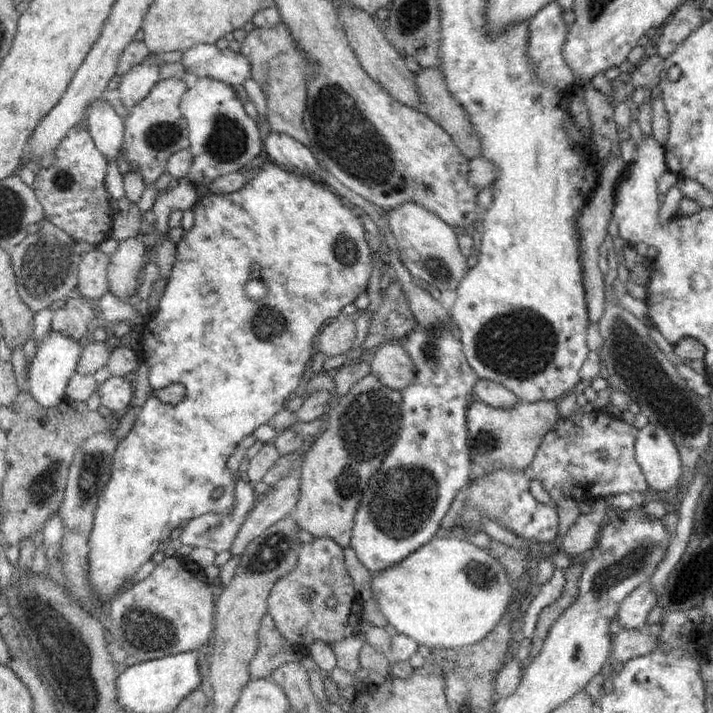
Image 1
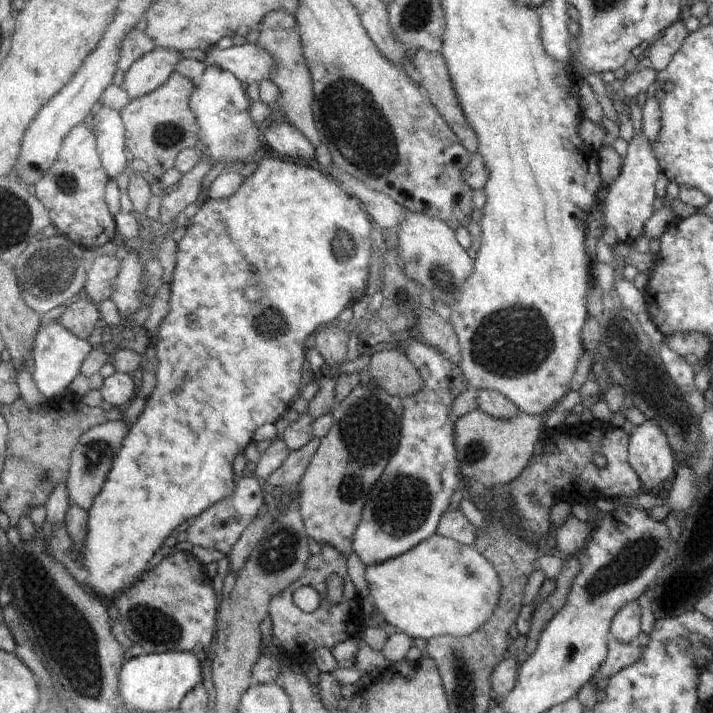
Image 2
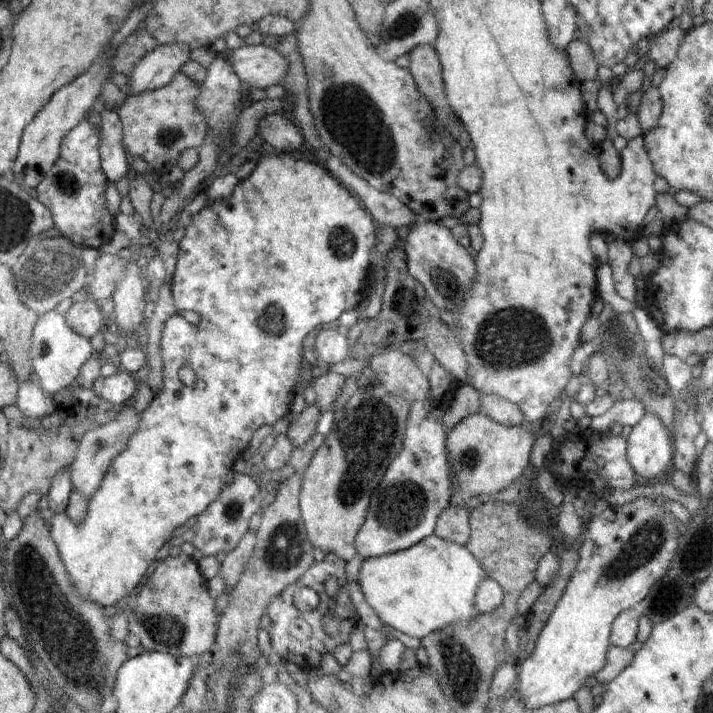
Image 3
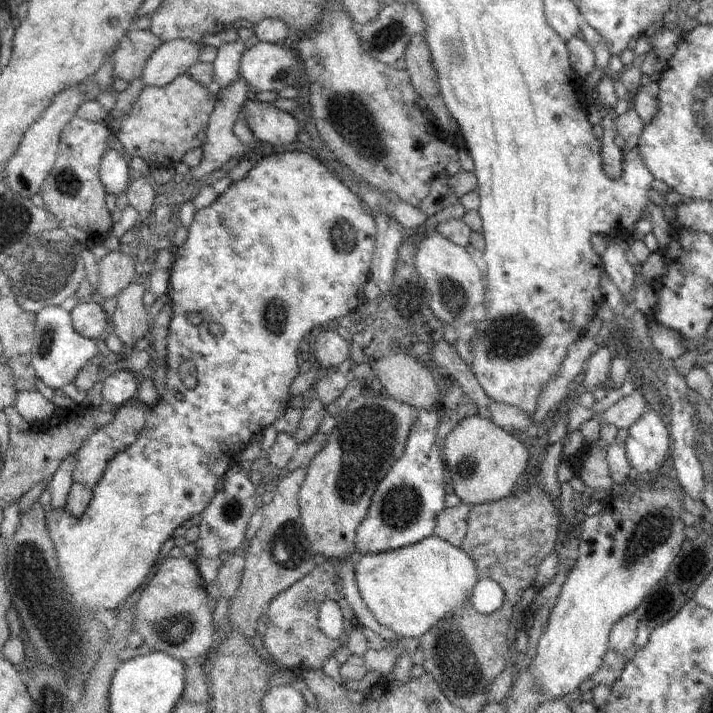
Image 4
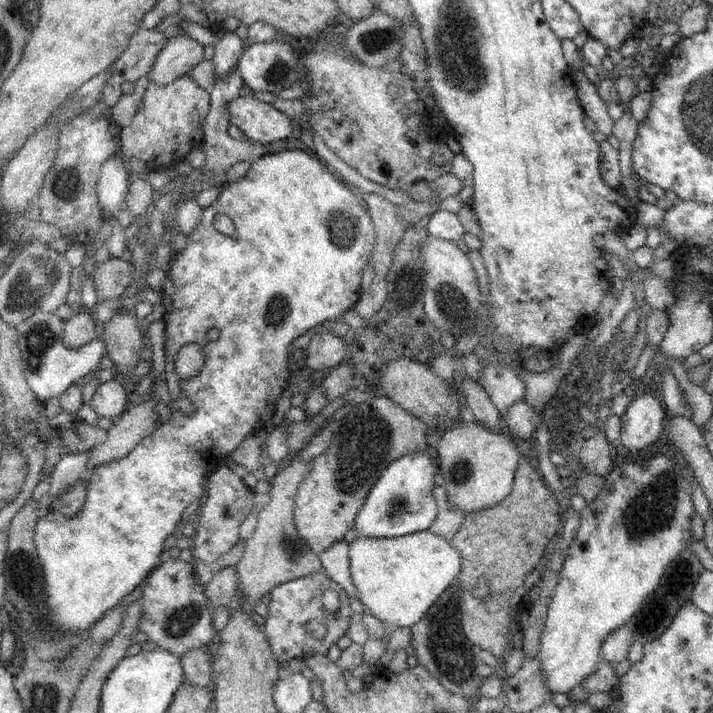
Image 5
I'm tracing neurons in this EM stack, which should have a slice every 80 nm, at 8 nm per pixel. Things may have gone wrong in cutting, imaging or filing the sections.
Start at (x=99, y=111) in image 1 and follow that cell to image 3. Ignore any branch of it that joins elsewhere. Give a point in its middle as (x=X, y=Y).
(x=113, y=158)

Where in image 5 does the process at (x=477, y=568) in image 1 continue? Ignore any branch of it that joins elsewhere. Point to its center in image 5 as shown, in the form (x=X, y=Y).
(x=399, y=578)

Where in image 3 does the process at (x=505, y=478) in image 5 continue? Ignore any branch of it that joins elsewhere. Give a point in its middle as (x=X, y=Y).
(x=485, y=456)

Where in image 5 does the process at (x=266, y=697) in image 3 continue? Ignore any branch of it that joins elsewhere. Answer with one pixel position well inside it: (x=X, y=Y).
(x=294, y=692)

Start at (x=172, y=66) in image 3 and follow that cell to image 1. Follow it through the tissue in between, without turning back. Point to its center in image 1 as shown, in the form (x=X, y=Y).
(x=134, y=85)

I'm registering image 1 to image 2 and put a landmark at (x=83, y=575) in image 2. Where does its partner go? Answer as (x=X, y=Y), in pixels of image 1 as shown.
(x=78, y=588)

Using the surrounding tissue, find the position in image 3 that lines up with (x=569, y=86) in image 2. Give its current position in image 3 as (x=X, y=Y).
(x=569, y=86)

